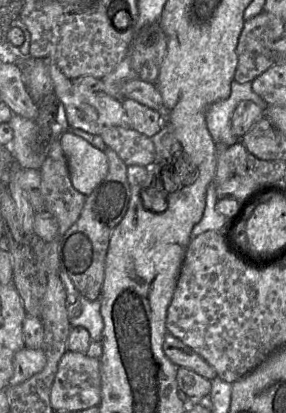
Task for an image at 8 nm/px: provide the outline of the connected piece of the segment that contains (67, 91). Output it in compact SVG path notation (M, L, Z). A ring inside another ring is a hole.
M49 62L49 66L48 64L46 65L53 84L53 93L63 105L71 128L83 130L94 135L100 135L105 129L110 127L131 128L122 100L105 92L81 89L73 83L72 79L66 77L54 63Z

